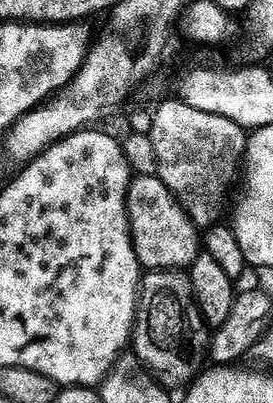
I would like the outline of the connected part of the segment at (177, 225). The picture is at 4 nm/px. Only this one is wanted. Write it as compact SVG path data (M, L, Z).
M136 176L128 188L128 217L134 250L144 270L188 270L202 255L202 232L176 196L155 176Z

